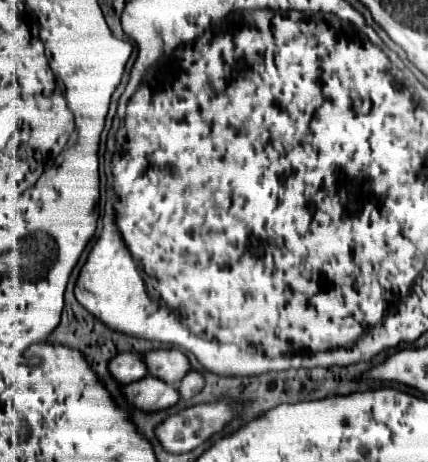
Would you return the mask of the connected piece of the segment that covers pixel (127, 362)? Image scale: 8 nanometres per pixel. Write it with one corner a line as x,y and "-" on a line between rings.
119,353
109,361
109,373
111,377
121,383
133,383
135,379
141,379
147,371
143,367
143,359
137,353

